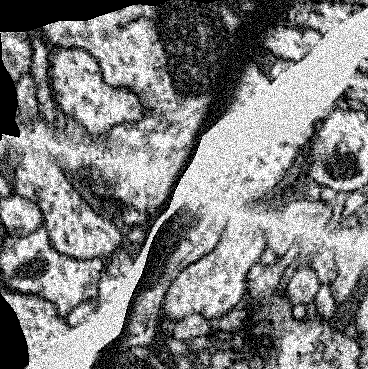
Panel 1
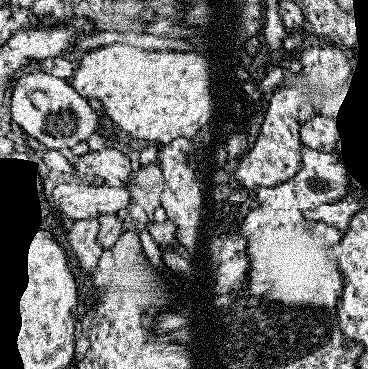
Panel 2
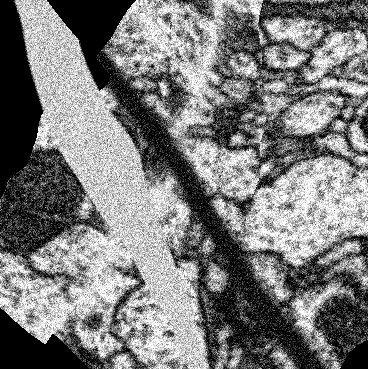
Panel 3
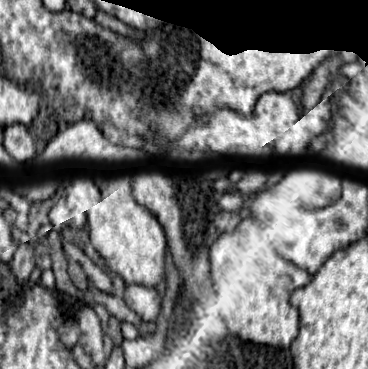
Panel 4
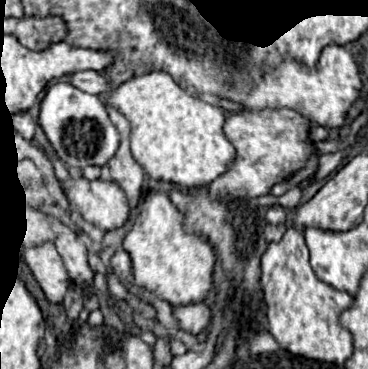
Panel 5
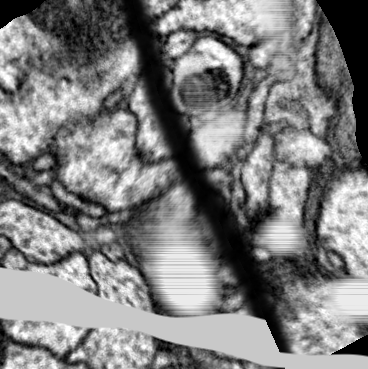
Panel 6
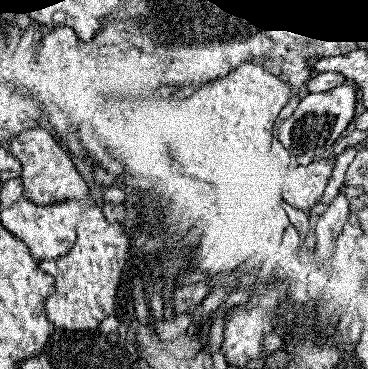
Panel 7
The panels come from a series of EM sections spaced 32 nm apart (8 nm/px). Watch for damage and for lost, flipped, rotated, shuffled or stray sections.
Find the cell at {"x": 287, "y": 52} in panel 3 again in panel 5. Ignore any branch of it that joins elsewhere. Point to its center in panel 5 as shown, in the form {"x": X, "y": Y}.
{"x": 70, "y": 248}

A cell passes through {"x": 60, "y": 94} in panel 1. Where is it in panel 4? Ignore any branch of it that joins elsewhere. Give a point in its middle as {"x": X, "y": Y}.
{"x": 255, "y": 141}

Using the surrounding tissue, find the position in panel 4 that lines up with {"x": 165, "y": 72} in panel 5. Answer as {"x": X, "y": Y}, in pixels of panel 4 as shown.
{"x": 87, "y": 120}

